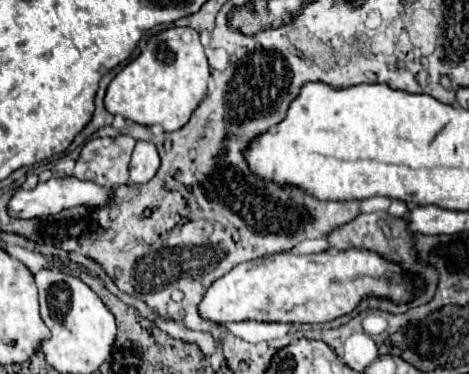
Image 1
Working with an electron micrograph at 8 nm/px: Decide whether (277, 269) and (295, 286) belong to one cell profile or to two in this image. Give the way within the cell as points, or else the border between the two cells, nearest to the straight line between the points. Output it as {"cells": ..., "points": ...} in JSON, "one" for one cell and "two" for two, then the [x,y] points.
{"cells":"one","points":[[289,274]]}

